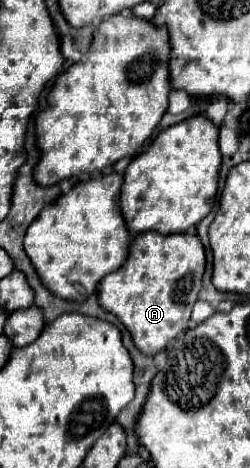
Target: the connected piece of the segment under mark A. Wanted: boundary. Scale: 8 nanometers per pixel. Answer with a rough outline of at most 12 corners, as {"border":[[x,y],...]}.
{"border":[[143,232],[101,280],[143,354],[189,328],[197,234]]}

